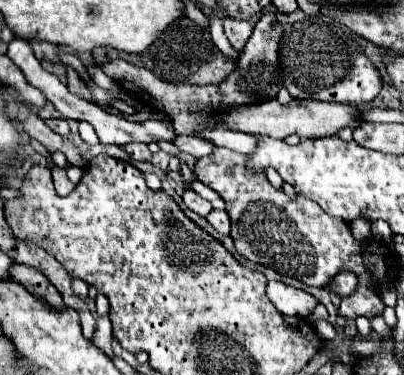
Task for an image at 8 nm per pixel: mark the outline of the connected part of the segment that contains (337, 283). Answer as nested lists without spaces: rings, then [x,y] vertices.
[[[341,271],[341,273],[337,273],[337,277],[327,287],[331,291],[335,291],[339,297],[347,297],[357,289],[357,285],[359,285],[357,275],[353,275],[351,271]]]

